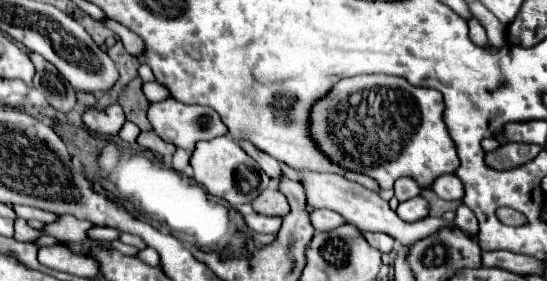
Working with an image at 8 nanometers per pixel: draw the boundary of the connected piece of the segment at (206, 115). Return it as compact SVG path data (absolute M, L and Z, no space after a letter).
M174 98L152 104L148 110L148 120L150 120L154 132L160 134L160 138L164 138L166 142L172 142L178 148L184 148L188 152L192 152L196 142L200 142L200 140L212 140L212 138L228 134L228 128L224 126L224 122L220 122L220 116L212 108L180 104Z

